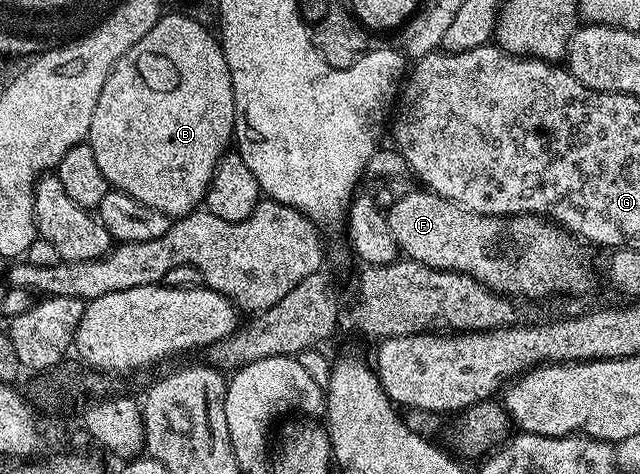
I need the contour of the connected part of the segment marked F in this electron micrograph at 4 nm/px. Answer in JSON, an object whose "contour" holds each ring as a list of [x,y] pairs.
{"contour":[[[416,187],[413,193],[404,193],[392,206],[387,206],[386,216],[397,250],[407,260],[417,261],[431,269],[465,273],[490,287],[490,291],[502,293],[505,297],[540,301],[555,293],[584,293],[592,285],[592,269],[584,262],[585,246],[573,234],[554,227],[551,220],[537,217],[535,213],[523,213],[521,217],[491,217],[464,209],[450,199]]]}

